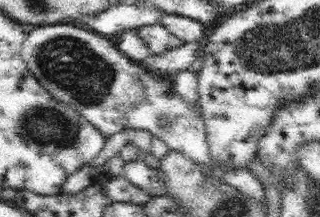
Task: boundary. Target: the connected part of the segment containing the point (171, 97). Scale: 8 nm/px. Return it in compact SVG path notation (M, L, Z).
M54 23L53 25L39 25L27 34L21 48L21 55L28 69L30 69L38 81L44 85L44 88L50 91L53 98L57 99L62 105L68 108L74 108L81 114L81 116L84 116L84 118L88 120L92 126L95 126L102 136L106 136L107 138L113 134L116 134L116 132L120 132L120 130L124 130L125 128L148 130L148 132L151 132L154 137L162 139L167 144L169 149L184 153L188 158L191 158L194 162L200 165L211 165L211 160L209 160L210 151L206 138L206 125L204 124L200 104L195 106L194 103L184 101L182 96L176 93L175 85L172 80L164 79L164 77L160 77L160 75L156 75L156 73L148 71L148 69L144 67L144 63L134 62L132 59L128 58L122 51L120 51L120 49L118 49L118 47L116 47L116 40L114 37L101 35L94 30L92 32L92 29L86 30L79 23Z

